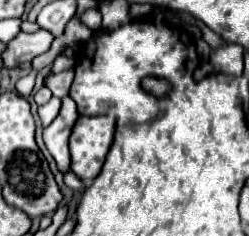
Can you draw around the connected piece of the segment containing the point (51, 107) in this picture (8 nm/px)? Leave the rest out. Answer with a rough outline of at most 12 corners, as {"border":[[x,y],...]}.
{"border":[[54,96],[38,107],[43,126],[49,126],[59,114],[61,100]]}

